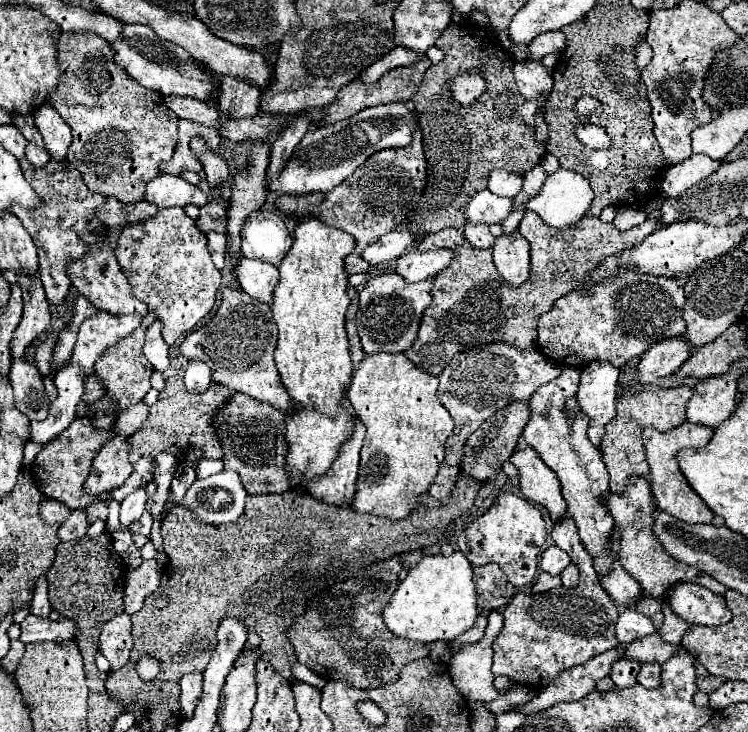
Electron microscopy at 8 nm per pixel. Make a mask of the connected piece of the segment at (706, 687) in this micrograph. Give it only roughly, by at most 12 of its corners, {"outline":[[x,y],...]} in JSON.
{"outline":[[696,662],[696,684],[704,694],[720,688],[726,678],[708,674],[700,662]]}

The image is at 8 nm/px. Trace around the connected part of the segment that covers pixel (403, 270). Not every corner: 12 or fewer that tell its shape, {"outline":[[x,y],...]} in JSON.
{"outline":[[454,248],[420,252],[396,260],[396,272],[408,282],[434,278],[448,268]]}

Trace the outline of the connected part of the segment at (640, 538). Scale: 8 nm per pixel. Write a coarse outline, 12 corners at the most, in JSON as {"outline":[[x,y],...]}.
{"outline":[[642,476],[602,504],[620,534],[620,566],[664,600],[678,582],[728,588],[670,558],[652,536],[654,498]]}

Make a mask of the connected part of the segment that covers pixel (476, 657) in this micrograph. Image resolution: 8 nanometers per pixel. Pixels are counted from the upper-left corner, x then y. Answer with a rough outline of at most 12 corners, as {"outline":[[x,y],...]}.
{"outline":[[488,616],[486,634],[450,660],[456,688],[470,700],[498,698],[492,684],[492,642],[502,616]]}

